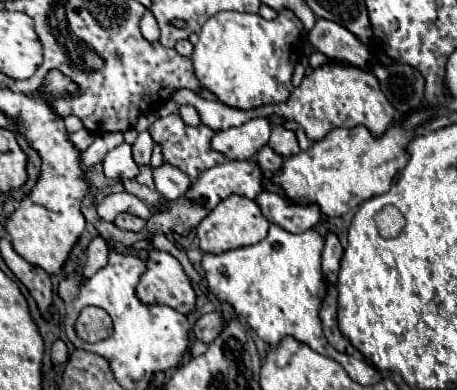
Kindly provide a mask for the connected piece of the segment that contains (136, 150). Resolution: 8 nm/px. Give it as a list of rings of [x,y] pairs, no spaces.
[[[139,132],[135,144],[133,144],[133,158],[139,166],[147,166],[153,152],[153,138],[149,132]]]

